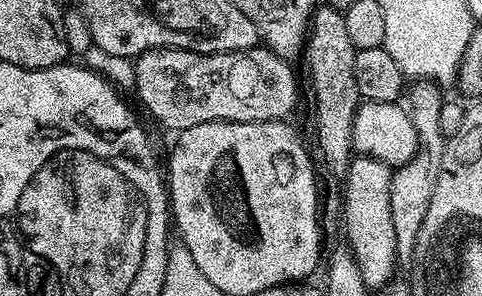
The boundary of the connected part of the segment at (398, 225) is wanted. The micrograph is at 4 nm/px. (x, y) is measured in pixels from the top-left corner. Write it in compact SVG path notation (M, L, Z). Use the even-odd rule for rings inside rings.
M435 82L411 83L406 94L410 107L414 132L418 132L418 148L414 156L404 166L397 166L392 172L390 184L390 216L394 220L394 240L396 252L400 256L411 255L422 220L426 220L426 208L430 208L430 196L434 196L434 184L438 184L438 172L442 168L445 139L438 124L438 112L442 101L441 89Z

